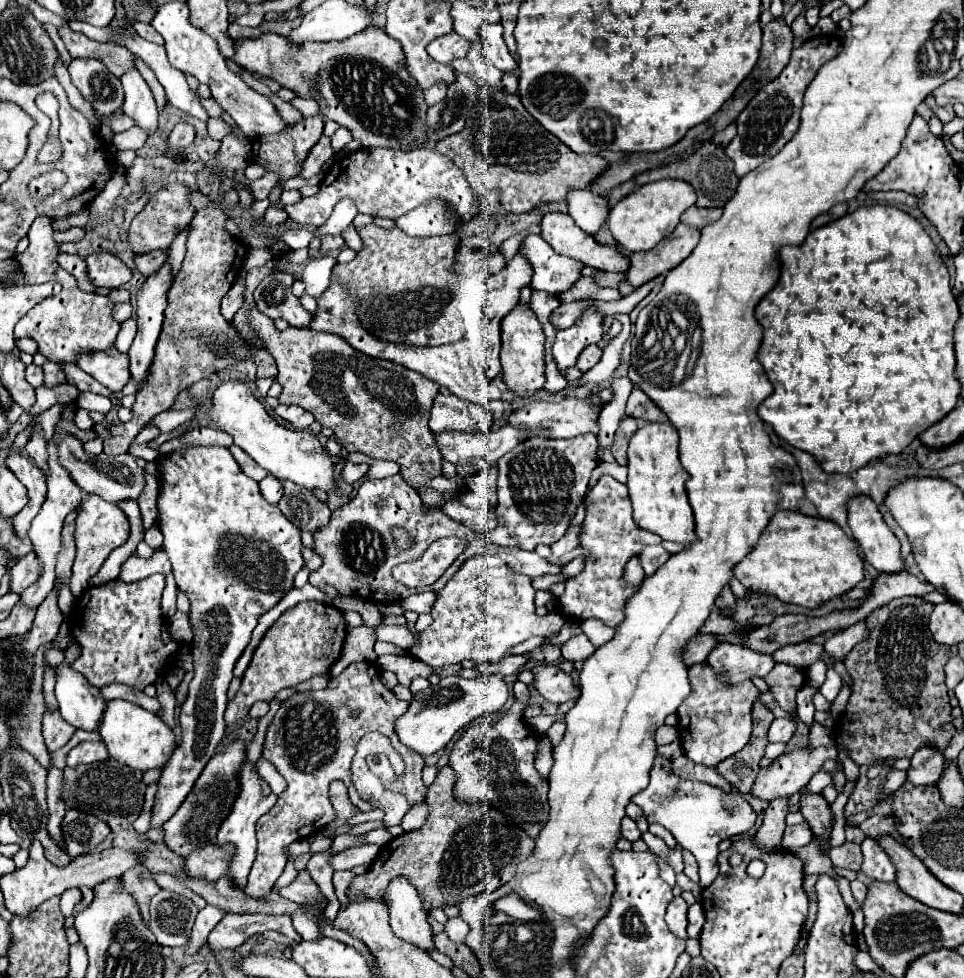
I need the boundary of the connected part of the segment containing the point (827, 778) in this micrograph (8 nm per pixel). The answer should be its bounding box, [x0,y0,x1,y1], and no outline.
[807,771,833,793]

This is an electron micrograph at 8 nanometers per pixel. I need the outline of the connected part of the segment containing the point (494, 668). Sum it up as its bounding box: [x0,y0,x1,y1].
[475,653,529,675]

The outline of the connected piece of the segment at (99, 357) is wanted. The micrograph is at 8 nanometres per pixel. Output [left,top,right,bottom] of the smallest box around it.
[79,347,131,393]

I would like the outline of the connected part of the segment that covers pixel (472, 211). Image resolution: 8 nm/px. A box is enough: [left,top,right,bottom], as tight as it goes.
[287,149,479,229]

